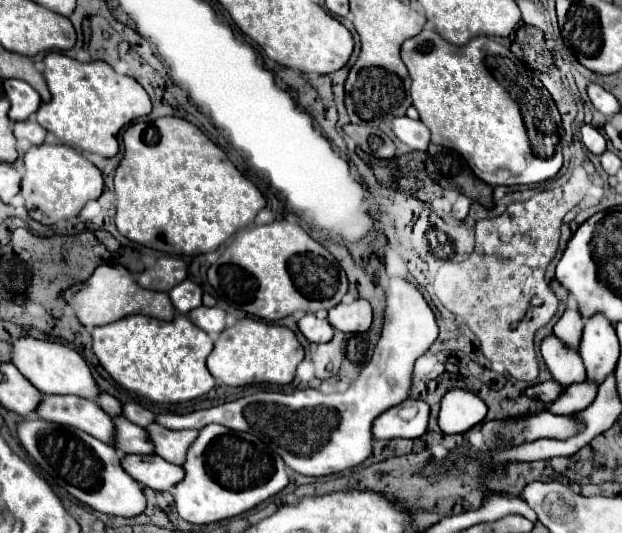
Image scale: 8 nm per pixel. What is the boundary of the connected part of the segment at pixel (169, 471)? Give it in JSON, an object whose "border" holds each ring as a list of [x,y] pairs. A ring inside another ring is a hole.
{"border":[[[125,455],[121,465],[137,483],[157,491],[171,489],[185,475],[179,465],[163,461],[159,455]]]}

